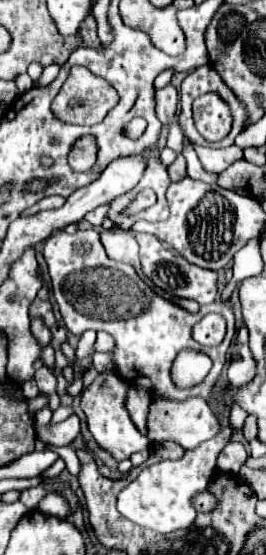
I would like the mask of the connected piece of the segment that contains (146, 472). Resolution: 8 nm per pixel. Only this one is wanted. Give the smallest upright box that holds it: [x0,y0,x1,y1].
[118,431,230,533]

